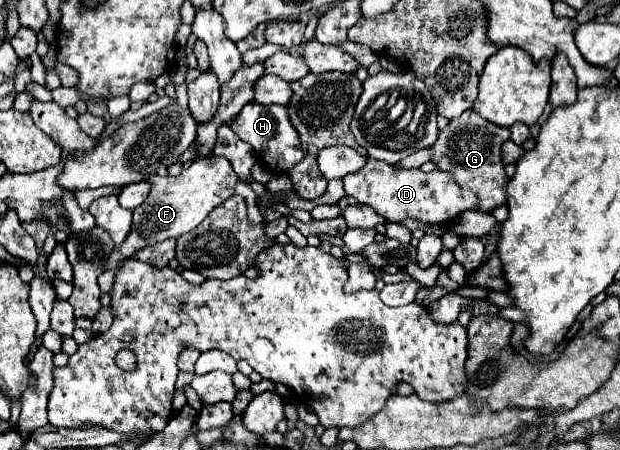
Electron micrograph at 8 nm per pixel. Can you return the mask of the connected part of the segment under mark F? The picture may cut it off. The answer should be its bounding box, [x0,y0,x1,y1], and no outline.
[105,157,237,271]

